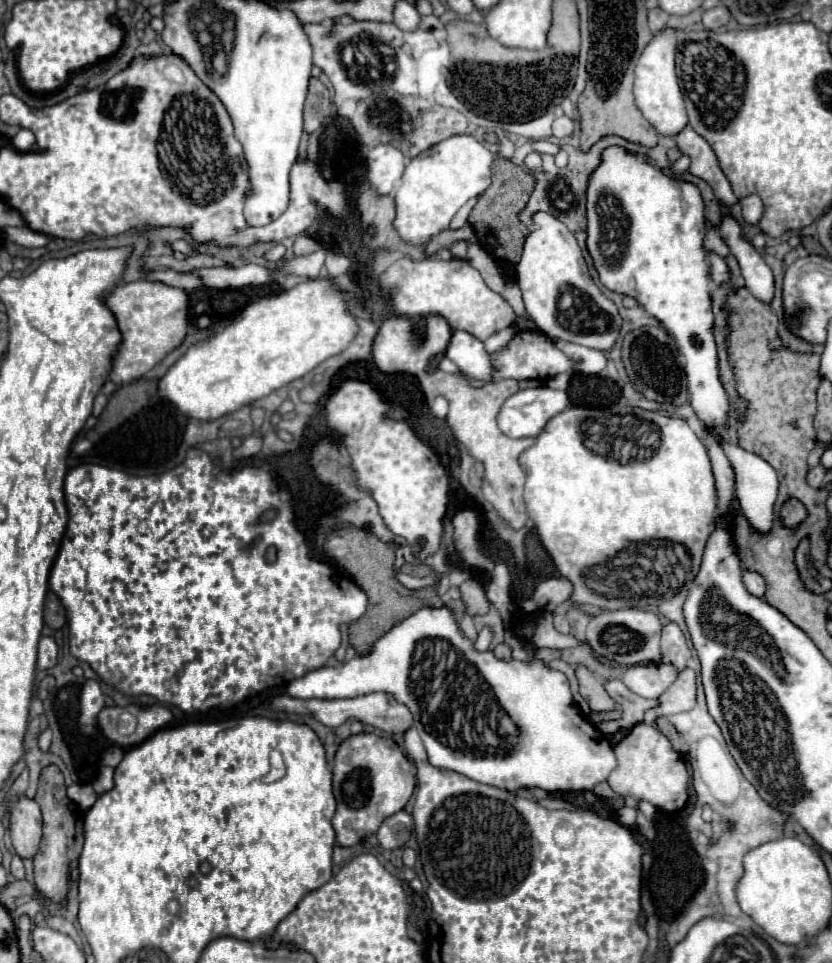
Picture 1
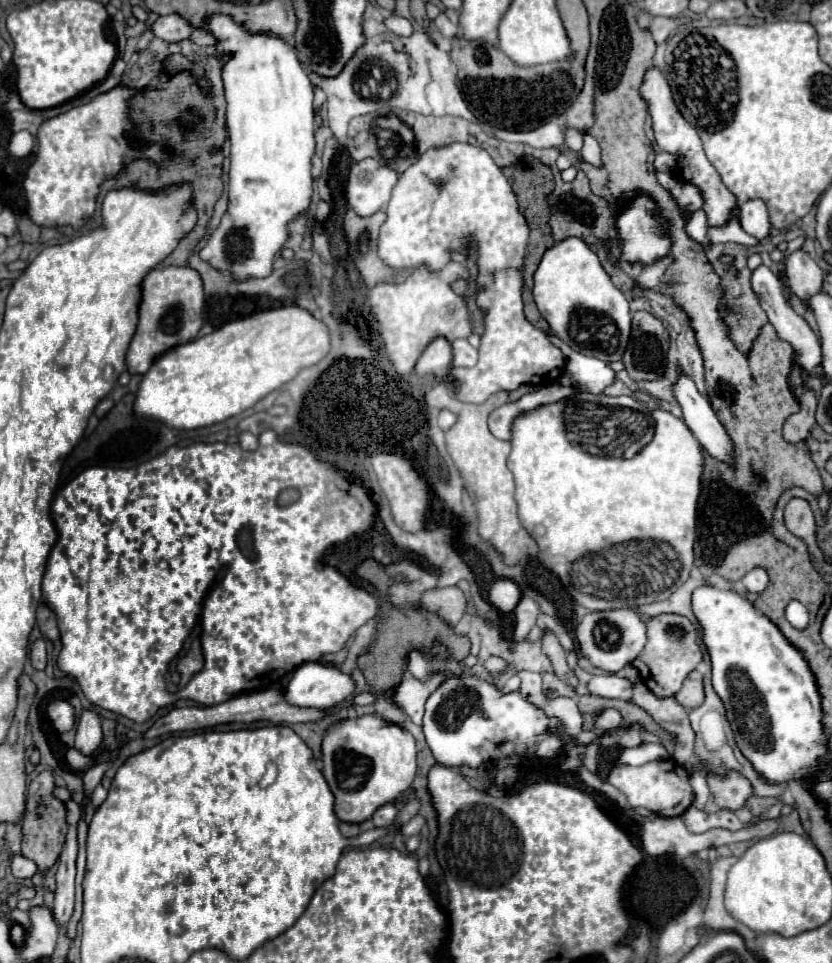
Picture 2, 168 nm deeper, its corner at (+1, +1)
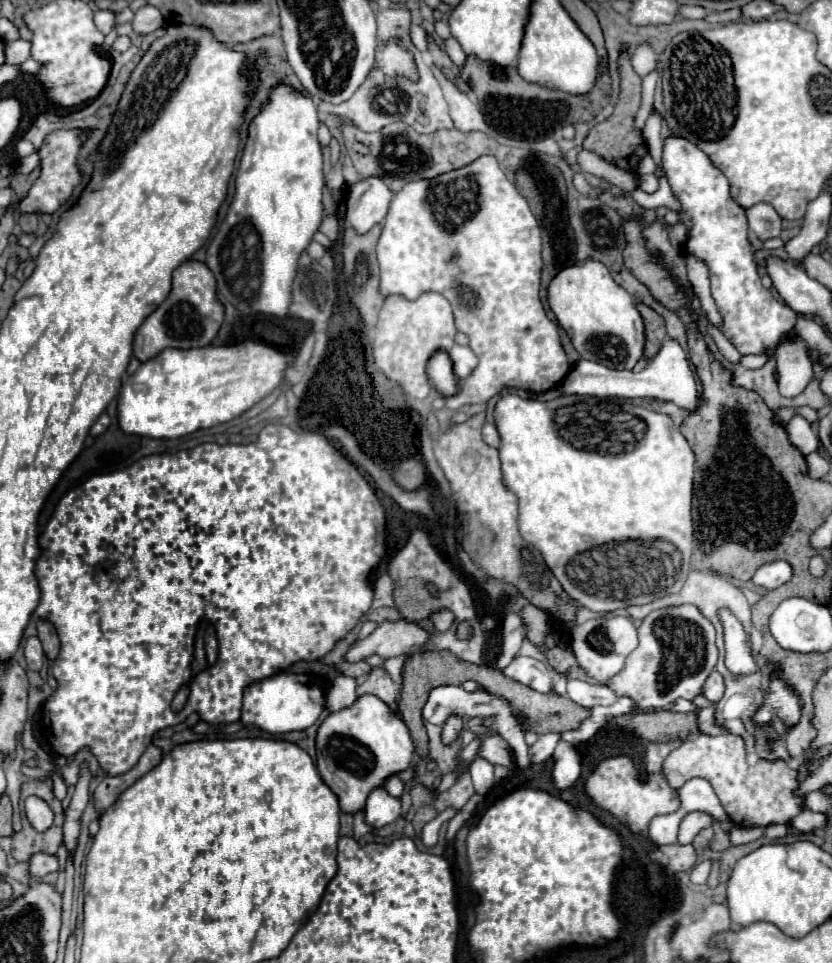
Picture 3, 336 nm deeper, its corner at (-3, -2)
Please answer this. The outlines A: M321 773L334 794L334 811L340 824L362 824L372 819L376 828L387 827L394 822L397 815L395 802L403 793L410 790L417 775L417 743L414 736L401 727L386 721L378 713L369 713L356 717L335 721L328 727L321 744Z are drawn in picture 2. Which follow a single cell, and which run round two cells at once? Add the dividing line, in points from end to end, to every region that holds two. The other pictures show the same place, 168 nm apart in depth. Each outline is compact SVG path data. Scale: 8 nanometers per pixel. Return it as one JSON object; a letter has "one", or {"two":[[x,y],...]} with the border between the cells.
{"A":{"two":[[394,804],[392,802],[382,804],[370,816],[371,818]]}}

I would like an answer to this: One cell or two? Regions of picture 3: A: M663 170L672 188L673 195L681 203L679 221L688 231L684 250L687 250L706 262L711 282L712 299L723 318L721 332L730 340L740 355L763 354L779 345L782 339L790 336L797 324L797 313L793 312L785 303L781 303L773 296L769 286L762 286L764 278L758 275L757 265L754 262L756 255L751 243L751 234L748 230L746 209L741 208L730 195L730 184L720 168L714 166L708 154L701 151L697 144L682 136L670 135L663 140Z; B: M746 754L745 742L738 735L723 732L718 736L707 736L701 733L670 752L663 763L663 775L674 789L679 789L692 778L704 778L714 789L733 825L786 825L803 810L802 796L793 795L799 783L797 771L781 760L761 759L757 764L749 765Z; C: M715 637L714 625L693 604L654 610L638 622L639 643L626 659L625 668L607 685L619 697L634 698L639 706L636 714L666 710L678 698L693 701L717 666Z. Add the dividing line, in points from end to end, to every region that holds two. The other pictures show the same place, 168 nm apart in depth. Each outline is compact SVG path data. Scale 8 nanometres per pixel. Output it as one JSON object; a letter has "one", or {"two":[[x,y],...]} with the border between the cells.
{"A":"one","B":"one","C":"one"}

